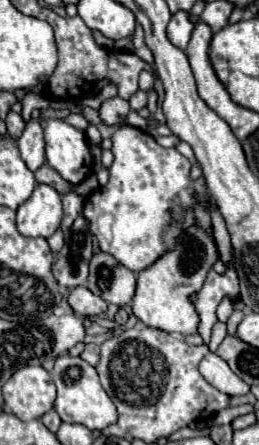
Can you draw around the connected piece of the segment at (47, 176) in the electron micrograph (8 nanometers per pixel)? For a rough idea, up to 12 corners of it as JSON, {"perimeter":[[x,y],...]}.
{"perimeter":[[43,164],[35,172],[37,184],[53,186],[61,196],[73,186],[51,166]]}

